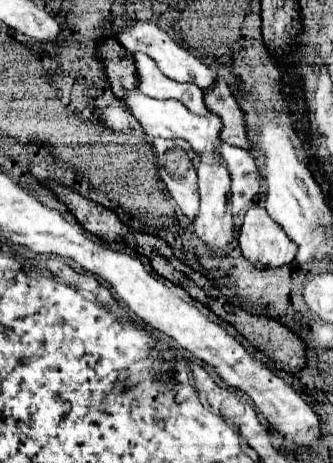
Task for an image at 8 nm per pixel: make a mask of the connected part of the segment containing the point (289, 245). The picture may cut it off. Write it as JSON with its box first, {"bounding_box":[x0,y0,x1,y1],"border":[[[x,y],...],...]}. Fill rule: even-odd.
{"bounding_box":[239,207,297,269],"border":[[[261,207],[247,211],[239,233],[239,245],[245,259],[257,269],[285,267],[297,255],[297,245]]]}

